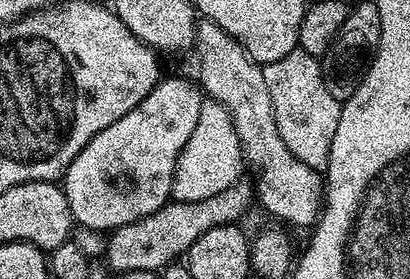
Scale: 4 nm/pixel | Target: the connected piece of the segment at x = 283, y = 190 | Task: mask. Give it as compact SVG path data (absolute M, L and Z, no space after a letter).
M205 18L199 19L196 24L196 53L198 52L198 76L200 81L200 87L207 97L215 104L222 104L228 110L228 114L232 118L234 123L234 129L238 134L238 141L242 147L242 159L247 165L250 164L255 168L253 179L256 181L256 198L258 202L262 202L262 208L270 216L275 216L275 221L284 222L280 220L287 220L290 224L295 224L298 228L309 229L311 226L318 223L319 216L322 215L322 209L324 207L324 180L320 175L319 169L309 168L299 158L293 156L292 151L288 150L288 146L284 144L284 139L280 136L280 132L276 126L276 114L273 113L272 97L268 92L267 83L264 82L264 74L262 73L263 65L258 64L253 60L249 54L244 50L244 46L240 46L240 42L236 42L236 38L232 38L223 28L216 26L211 20Z

